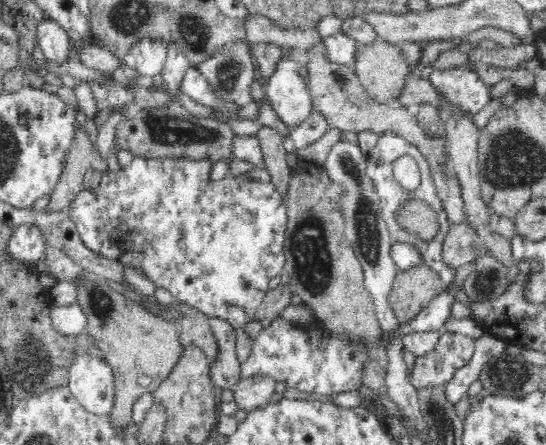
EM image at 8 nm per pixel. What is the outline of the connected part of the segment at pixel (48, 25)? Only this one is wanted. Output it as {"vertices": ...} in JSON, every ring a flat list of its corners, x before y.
{"vertices":[[45,17,43,23,38,27,37,42,42,53,54,65,66,65,68,63,68,57,73,57,74,50,72,49,71,40,67,32,56,21,48,17]]}

